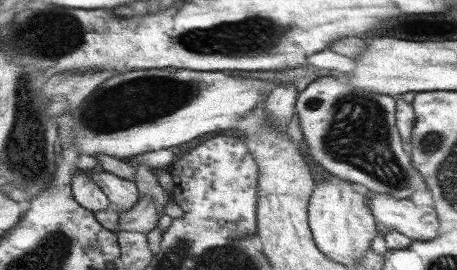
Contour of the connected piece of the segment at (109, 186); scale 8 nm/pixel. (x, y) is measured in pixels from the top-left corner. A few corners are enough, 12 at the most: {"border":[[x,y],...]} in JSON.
{"border":[[95,167],[90,176],[120,211],[137,201],[135,181]]}

